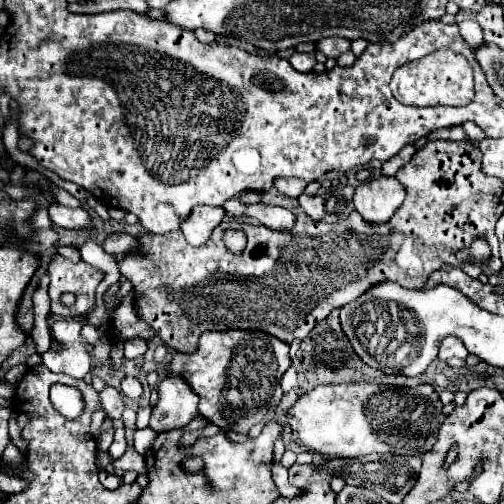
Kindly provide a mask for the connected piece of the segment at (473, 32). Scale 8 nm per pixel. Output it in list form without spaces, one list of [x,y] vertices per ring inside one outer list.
[[[466,18],[466,20],[458,22],[458,26],[460,26],[462,38],[464,38],[472,48],[484,46],[484,34],[482,34],[482,28],[480,28],[480,24],[478,24],[476,20]]]

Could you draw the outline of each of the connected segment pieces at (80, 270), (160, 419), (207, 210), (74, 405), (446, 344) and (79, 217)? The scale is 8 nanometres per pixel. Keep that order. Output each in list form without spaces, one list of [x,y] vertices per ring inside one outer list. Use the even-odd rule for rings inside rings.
[[[54,254],[50,266],[50,286],[48,294],[52,300],[52,314],[64,316],[64,318],[74,318],[82,316],[84,312],[92,310],[94,306],[94,294],[96,286],[104,280],[104,272],[86,264],[84,260],[80,262],[70,262],[60,254]],[[64,292],[74,292],[76,294],[76,304],[74,306],[62,306],[60,304],[60,294]]]
[[[166,376],[158,386],[158,402],[152,406],[148,426],[160,434],[188,426],[198,414],[198,396],[180,378]]]
[[[196,206],[186,222],[182,222],[182,234],[192,246],[202,246],[212,230],[222,222],[224,208],[214,206]]]
[[[54,384],[50,394],[52,394],[52,404],[68,418],[78,418],[82,414],[84,398],[80,390],[72,386],[64,386],[64,384]]]
[[[446,336],[442,340],[442,346],[440,346],[440,354],[438,358],[440,360],[448,360],[452,356],[458,356],[458,358],[466,358],[468,356],[468,350],[462,346],[462,340],[460,338],[454,338],[454,336]]]
[[[52,200],[48,204],[48,214],[50,214],[50,220],[62,228],[74,228],[74,230],[92,228],[90,216],[84,212],[84,208],[66,208]]]

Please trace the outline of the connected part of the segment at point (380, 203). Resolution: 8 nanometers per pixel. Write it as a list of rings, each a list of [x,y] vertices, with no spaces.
[[[394,176],[362,182],[354,194],[354,208],[368,224],[384,224],[402,206],[406,190]]]

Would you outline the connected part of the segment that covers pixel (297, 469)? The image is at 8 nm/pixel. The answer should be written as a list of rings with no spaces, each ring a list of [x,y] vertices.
[[[295,463],[288,469],[288,472],[289,482],[300,489],[304,489],[307,481],[314,473],[314,467],[311,464],[299,465]]]

